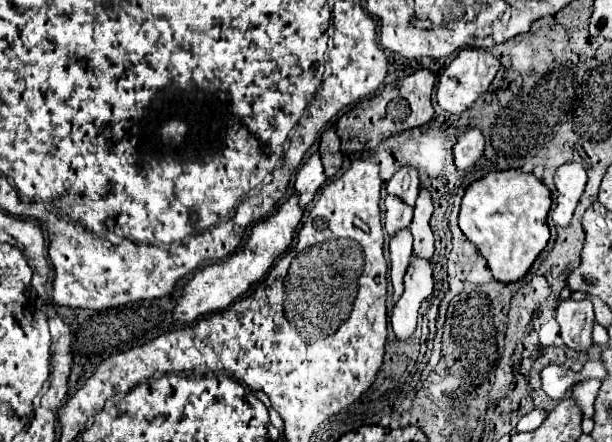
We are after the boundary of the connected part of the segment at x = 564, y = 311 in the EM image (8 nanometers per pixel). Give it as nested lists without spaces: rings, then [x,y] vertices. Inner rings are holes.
[[[572,298],[562,300],[556,308],[556,320],[560,324],[560,338],[564,340],[564,344],[576,352],[586,352],[590,350],[590,346],[594,344],[592,340],[592,326],[594,326],[594,310],[592,310],[592,302],[590,300],[578,300],[574,302]]]

